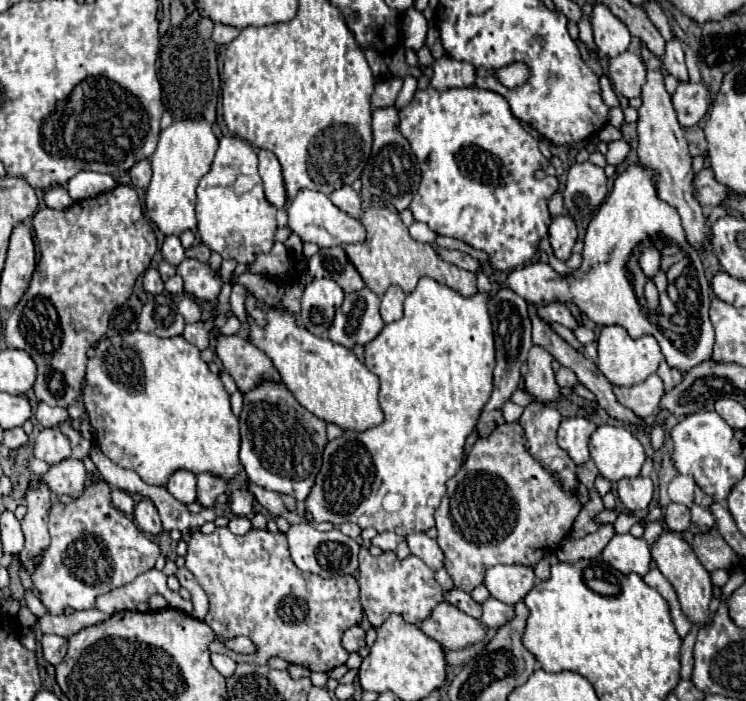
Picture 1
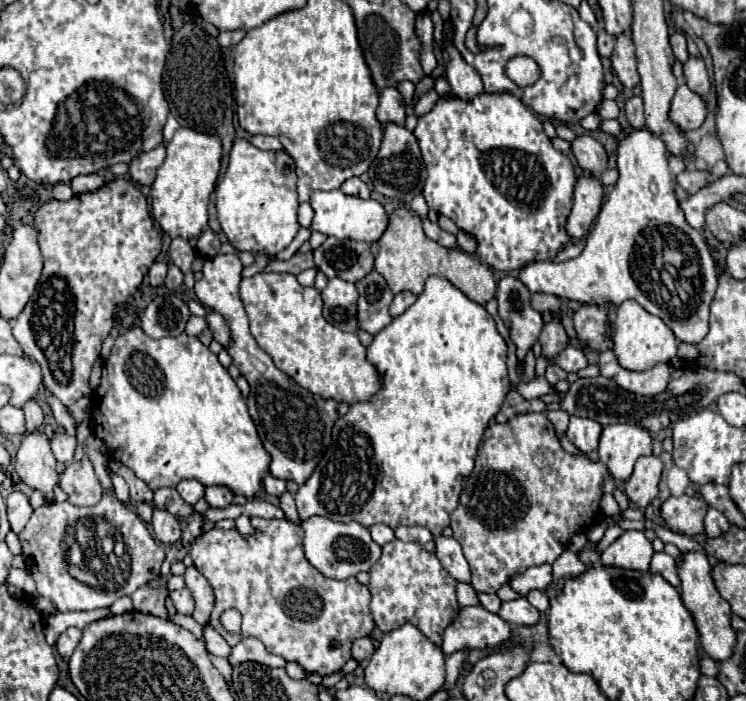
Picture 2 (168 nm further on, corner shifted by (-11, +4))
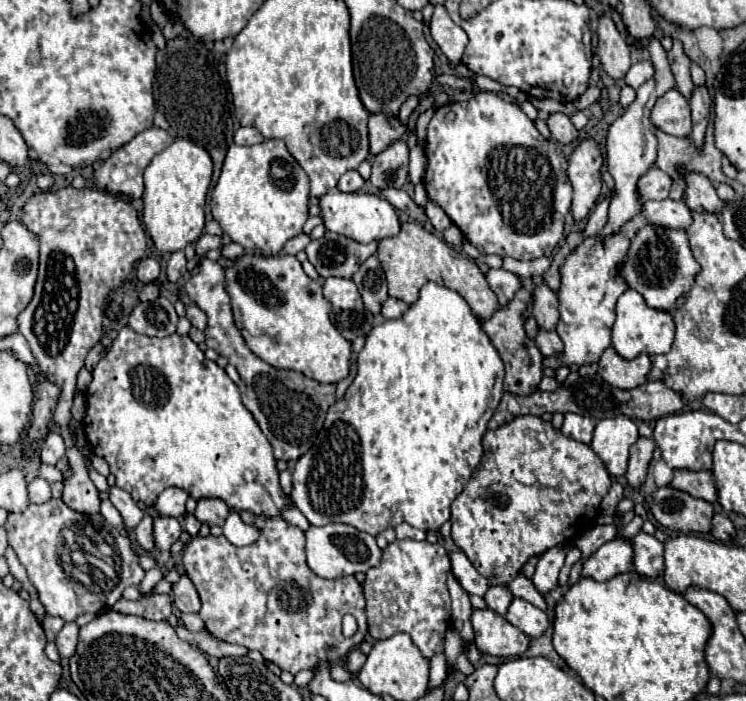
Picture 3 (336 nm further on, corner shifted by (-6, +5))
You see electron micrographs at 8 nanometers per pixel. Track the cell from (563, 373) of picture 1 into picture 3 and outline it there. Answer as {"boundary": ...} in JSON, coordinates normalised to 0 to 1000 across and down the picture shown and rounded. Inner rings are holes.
{"boundary":[[[723,472],[720,475],[720,484],[717,484],[723,501],[731,506],[731,509],[739,509],[739,506],[749,506],[749,501],[755,501],[755,486],[749,484],[749,478],[744,472]]]}

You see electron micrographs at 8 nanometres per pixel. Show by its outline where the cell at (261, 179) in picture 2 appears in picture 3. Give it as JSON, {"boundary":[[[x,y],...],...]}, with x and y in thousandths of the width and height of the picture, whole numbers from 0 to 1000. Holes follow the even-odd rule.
{"boundary":[[[358,198],[336,210],[310,207],[296,252],[283,275],[286,312],[296,321],[299,332],[331,358],[350,358],[353,364],[369,364],[387,341],[403,332],[414,310],[412,290],[412,247],[387,221],[377,198]]]}

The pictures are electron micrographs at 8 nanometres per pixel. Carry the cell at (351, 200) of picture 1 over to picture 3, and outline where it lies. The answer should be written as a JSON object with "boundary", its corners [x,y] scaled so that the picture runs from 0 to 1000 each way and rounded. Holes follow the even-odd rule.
{"boundary":[[[465,244],[457,255],[454,255],[454,261],[452,261],[452,270],[454,272],[465,272],[465,275],[476,275],[476,272],[481,272],[484,267],[487,267],[487,252],[479,247],[479,244]]]}

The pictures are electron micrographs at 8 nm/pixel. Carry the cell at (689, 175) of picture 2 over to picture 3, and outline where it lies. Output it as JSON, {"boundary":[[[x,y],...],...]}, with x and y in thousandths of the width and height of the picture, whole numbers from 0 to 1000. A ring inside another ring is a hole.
{"boundary":[[[873,238],[859,255],[857,255],[857,275],[859,284],[894,284],[897,272],[899,272],[902,255],[886,244],[883,238]]]}

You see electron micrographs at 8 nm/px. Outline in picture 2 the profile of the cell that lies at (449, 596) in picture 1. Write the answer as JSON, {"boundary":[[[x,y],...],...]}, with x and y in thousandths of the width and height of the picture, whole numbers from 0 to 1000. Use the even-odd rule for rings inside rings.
{"boundary":[[[641,847],[643,850],[643,862],[657,870],[657,873],[668,873],[673,864],[673,856],[665,847]]]}

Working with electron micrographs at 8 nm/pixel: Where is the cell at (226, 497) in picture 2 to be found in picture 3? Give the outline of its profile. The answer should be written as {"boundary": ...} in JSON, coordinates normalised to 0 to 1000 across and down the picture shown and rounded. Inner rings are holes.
{"boundary":[[[267,712],[261,738],[277,749],[299,749],[307,735],[307,723],[299,712]]]}

